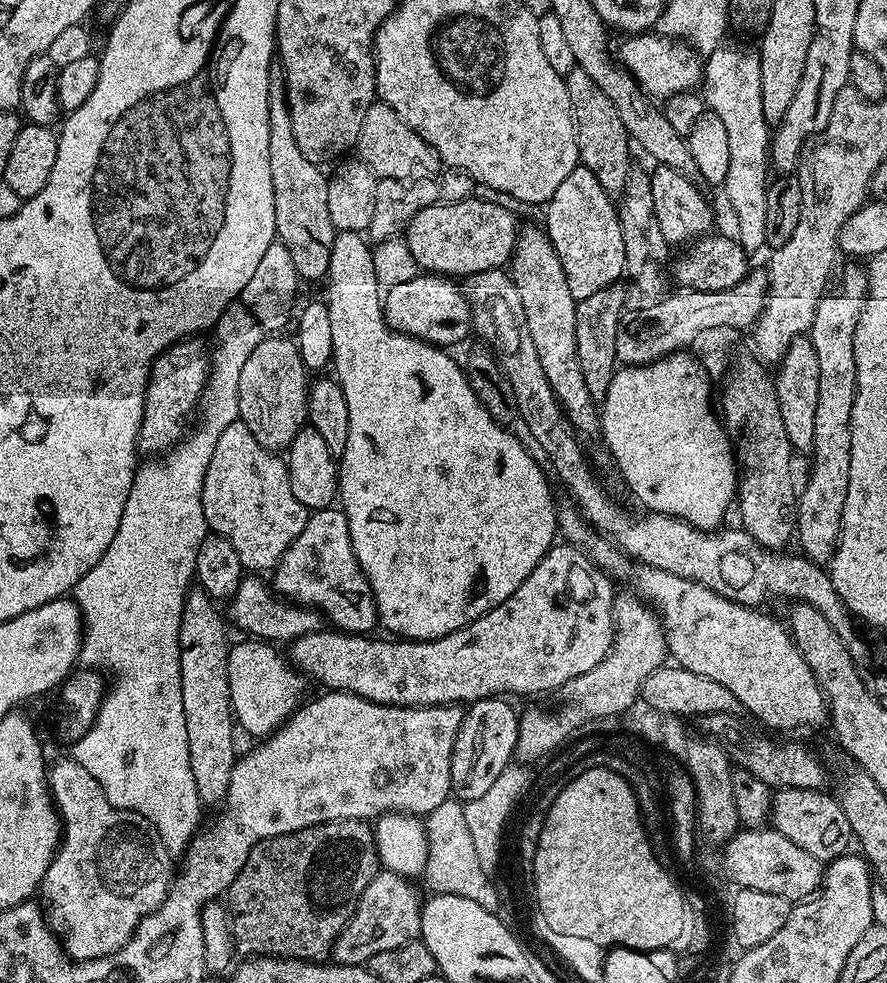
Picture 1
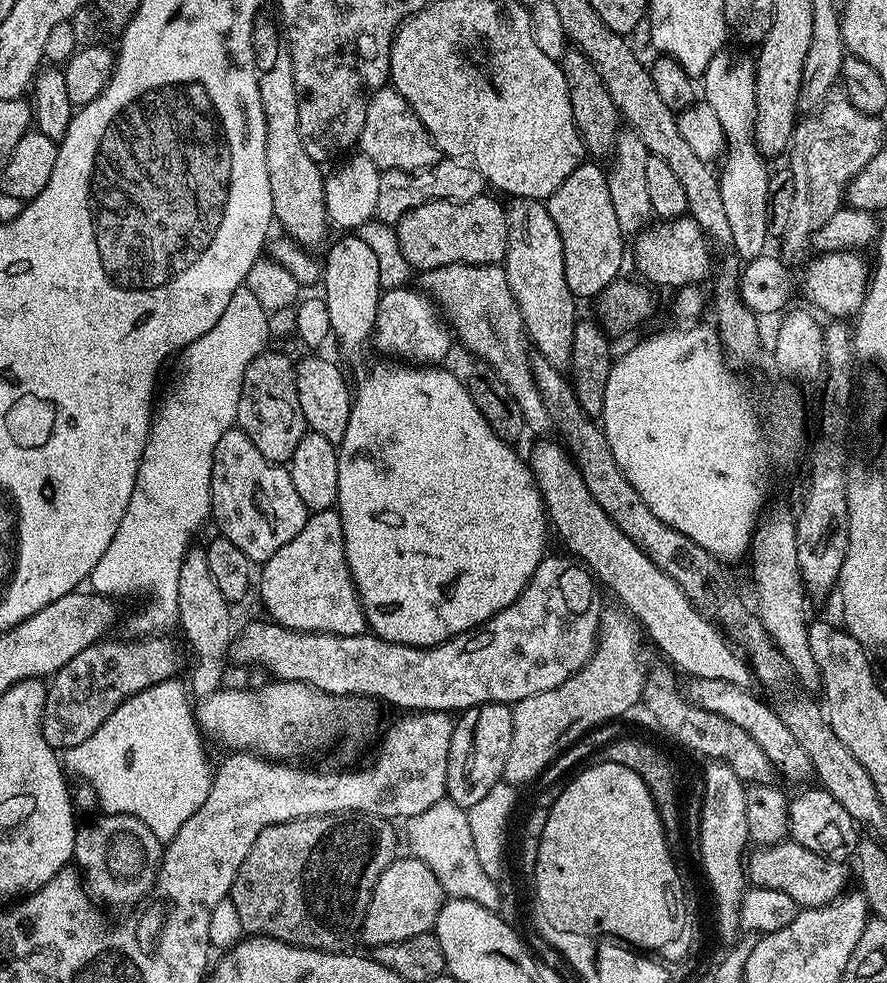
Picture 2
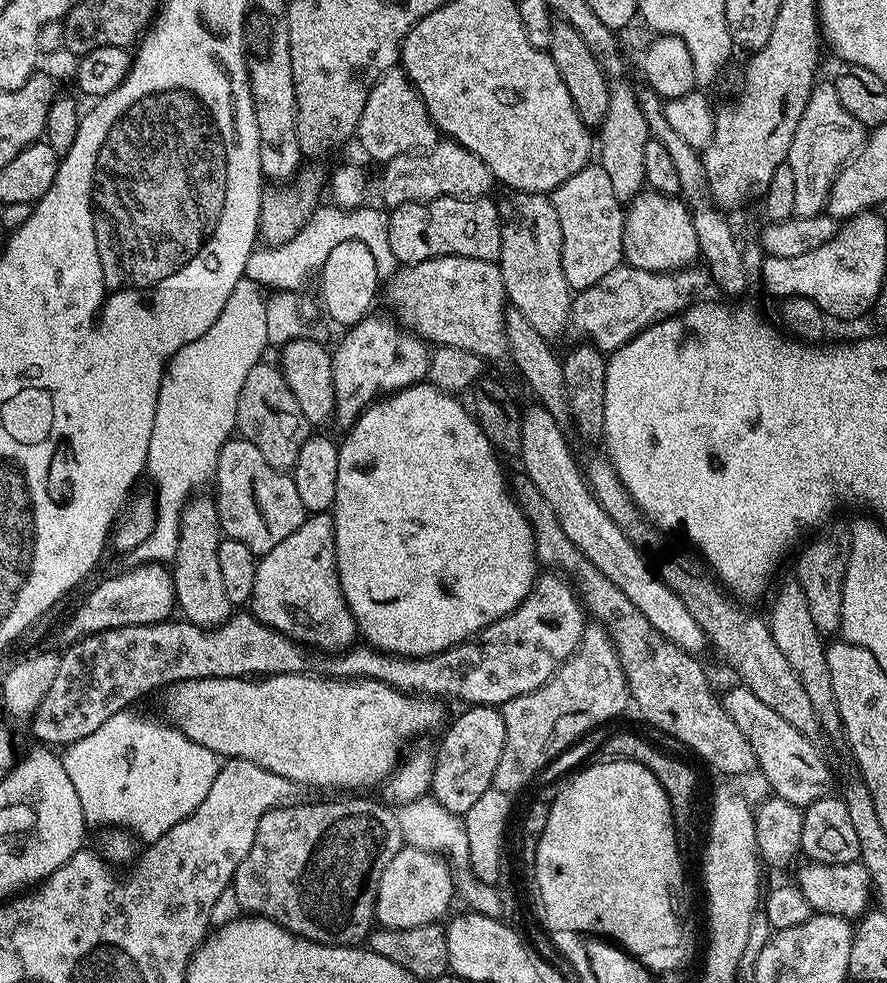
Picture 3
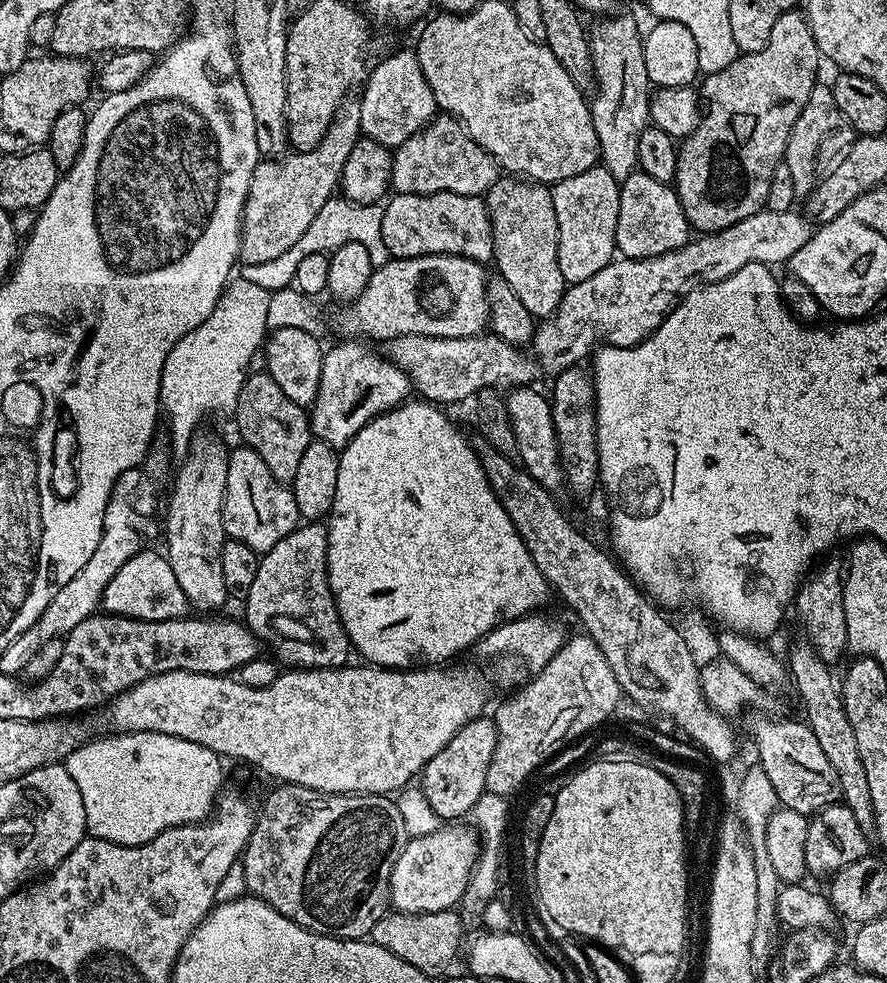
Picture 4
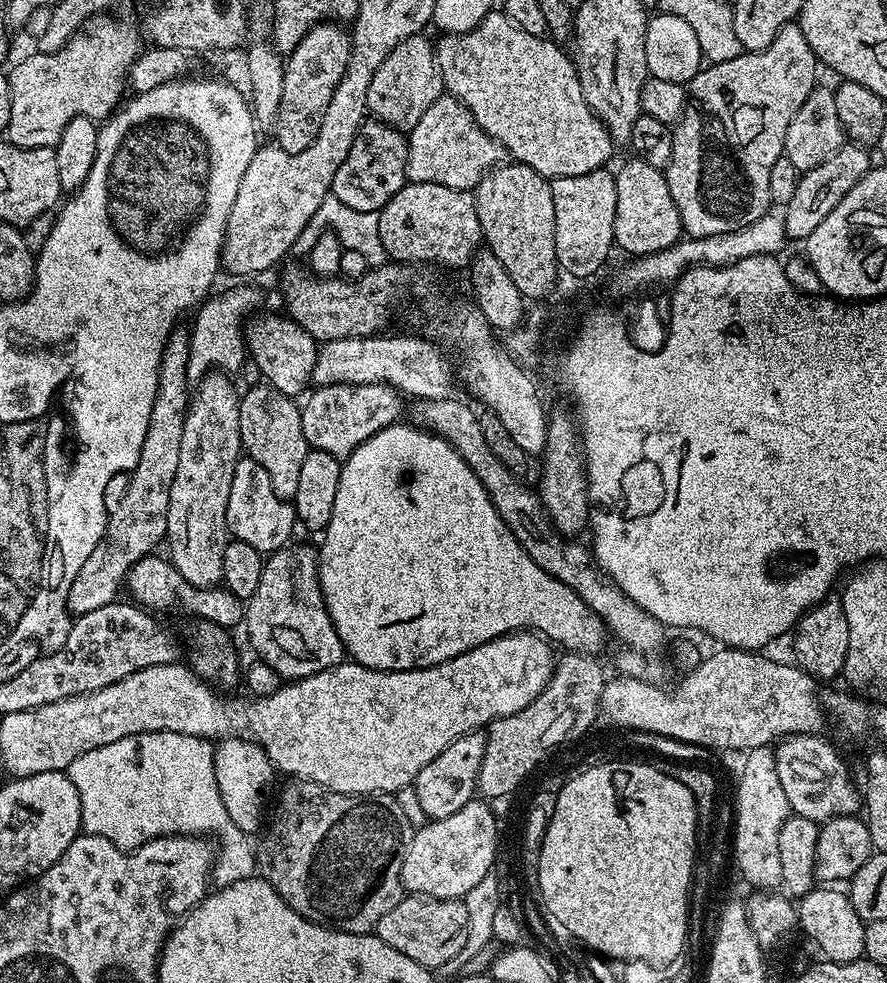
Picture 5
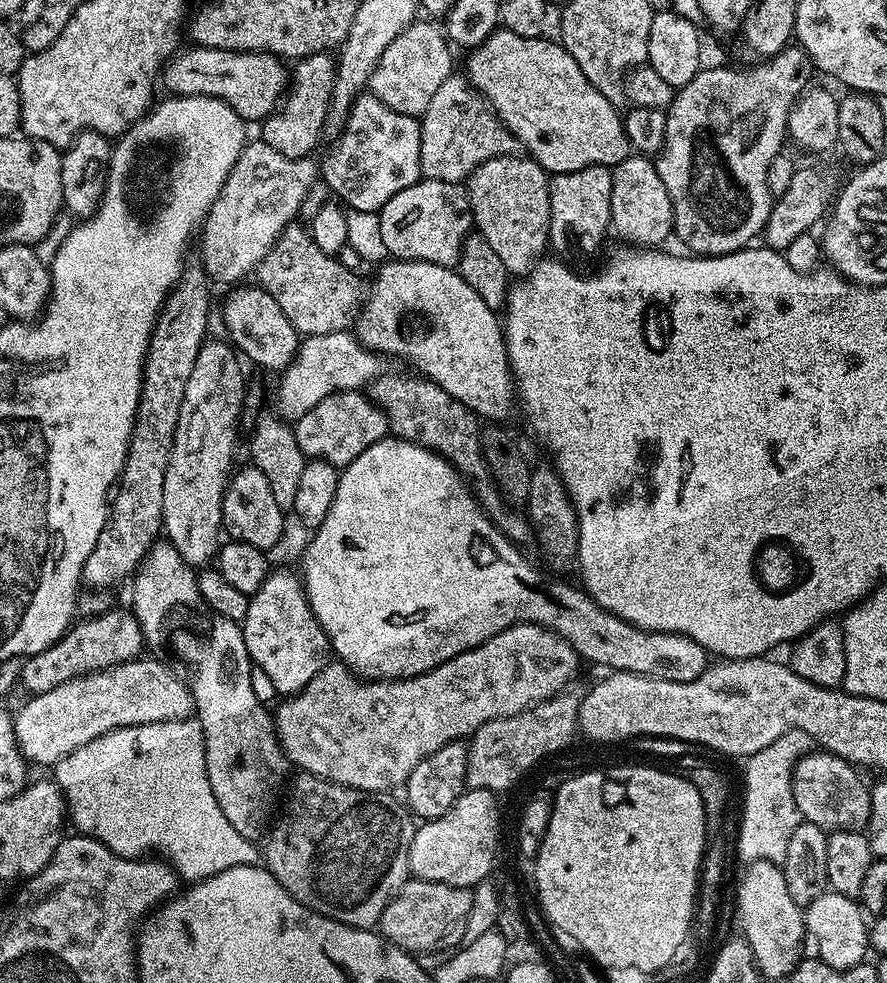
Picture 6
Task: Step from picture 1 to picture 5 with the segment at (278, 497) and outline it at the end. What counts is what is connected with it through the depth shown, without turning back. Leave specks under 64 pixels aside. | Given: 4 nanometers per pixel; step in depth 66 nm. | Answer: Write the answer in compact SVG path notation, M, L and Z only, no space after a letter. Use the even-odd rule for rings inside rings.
M241 458L234 466L234 483L230 486L230 502L226 502L226 526L233 540L241 540L254 546L254 550L271 554L285 547L293 539L292 531L297 531L296 509L289 501L274 494L270 477L258 462Z

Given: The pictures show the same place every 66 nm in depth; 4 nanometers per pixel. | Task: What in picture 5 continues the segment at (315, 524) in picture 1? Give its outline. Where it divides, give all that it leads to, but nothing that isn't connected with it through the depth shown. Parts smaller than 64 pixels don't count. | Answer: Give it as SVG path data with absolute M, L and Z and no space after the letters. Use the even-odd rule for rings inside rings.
M296 543L279 548L265 559L258 590L246 601L243 619L255 655L273 667L284 682L305 680L346 660L344 643L338 638L320 589L317 549Z

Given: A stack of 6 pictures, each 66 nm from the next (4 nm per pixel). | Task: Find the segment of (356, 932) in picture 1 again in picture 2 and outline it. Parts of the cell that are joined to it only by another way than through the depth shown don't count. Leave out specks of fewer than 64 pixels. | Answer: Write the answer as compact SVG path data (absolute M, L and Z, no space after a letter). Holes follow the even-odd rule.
M408 854L392 861L378 878L374 894L370 894L370 906L366 906L366 918L358 933L359 943L368 944L369 949L382 946L386 942L402 942L418 934L432 932L446 895L438 878L425 862Z

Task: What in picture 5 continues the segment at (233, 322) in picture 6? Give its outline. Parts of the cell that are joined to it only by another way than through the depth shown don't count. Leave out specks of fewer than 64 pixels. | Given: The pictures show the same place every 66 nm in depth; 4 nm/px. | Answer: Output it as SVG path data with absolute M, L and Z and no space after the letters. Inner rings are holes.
M287 315L264 316L246 328L246 352L256 363L263 379L282 394L293 398L299 397L304 388L304 379L307 381L316 365L318 342L302 326L298 326Z

